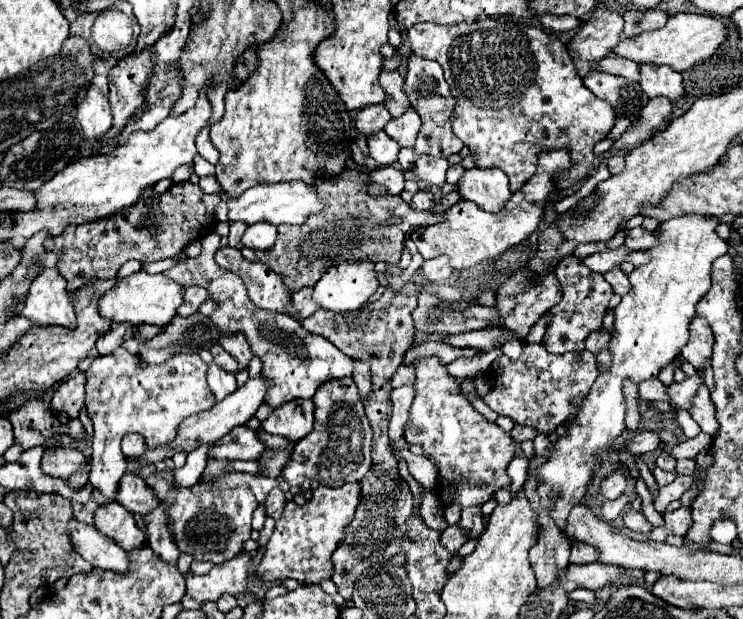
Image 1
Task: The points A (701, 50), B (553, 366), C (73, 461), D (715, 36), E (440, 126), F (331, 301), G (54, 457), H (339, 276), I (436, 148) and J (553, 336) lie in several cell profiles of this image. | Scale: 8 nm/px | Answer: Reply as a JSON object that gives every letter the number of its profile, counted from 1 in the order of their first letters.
{"A":1,"B":2,"C":3,"D":1,"E":4,"F":5,"G":3,"H":5,"I":4,"J":6}

